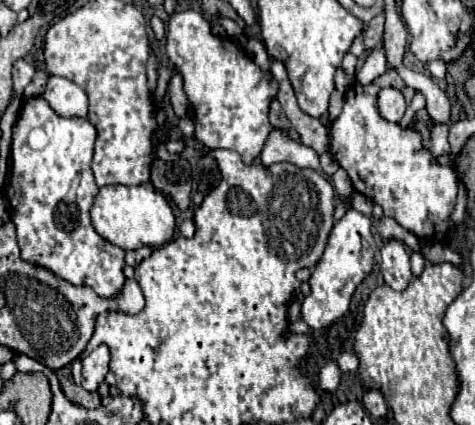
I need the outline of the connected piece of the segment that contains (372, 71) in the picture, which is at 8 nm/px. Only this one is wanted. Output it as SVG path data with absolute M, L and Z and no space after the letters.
M376 46L366 54L364 66L356 74L356 82L361 85L370 84L378 74L383 74L384 70L386 70L386 56L384 56L384 50Z

